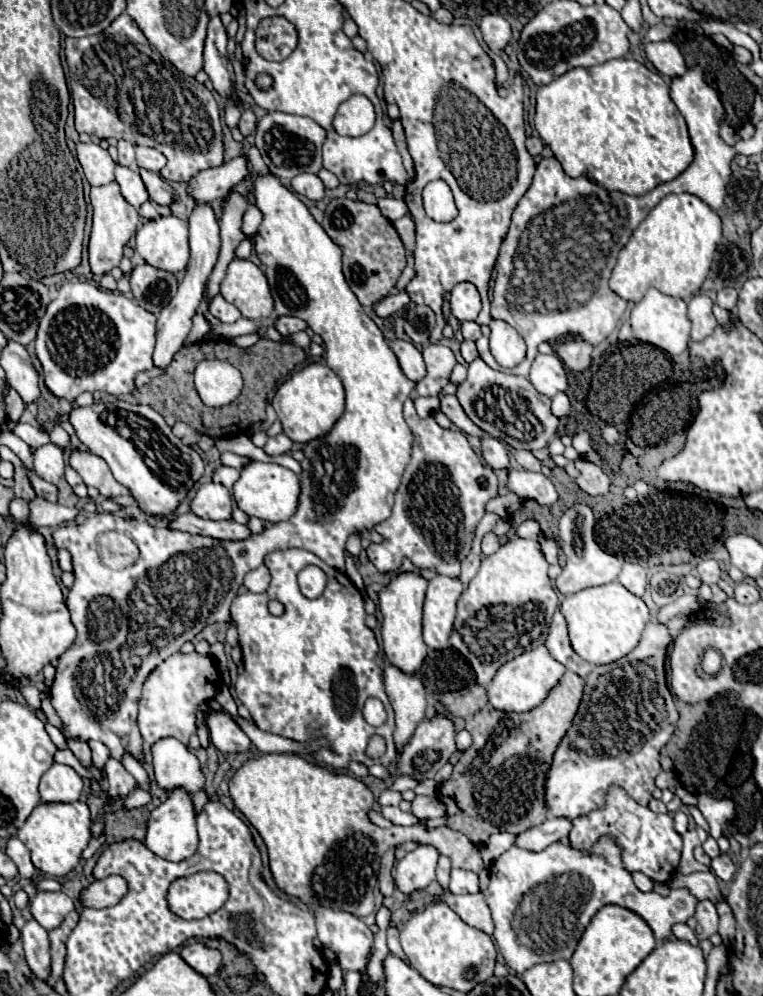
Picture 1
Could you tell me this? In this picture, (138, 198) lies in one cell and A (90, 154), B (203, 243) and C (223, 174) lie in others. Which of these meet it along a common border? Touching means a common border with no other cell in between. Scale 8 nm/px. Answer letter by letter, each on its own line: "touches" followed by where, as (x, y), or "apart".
A: touches (114, 171)
B: apart
C: apart

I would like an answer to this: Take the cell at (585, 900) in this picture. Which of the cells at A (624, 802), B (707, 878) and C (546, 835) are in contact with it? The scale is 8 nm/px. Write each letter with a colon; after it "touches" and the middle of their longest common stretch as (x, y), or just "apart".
A: touches (616, 843)
B: touches (688, 891)
C: touches (536, 850)

